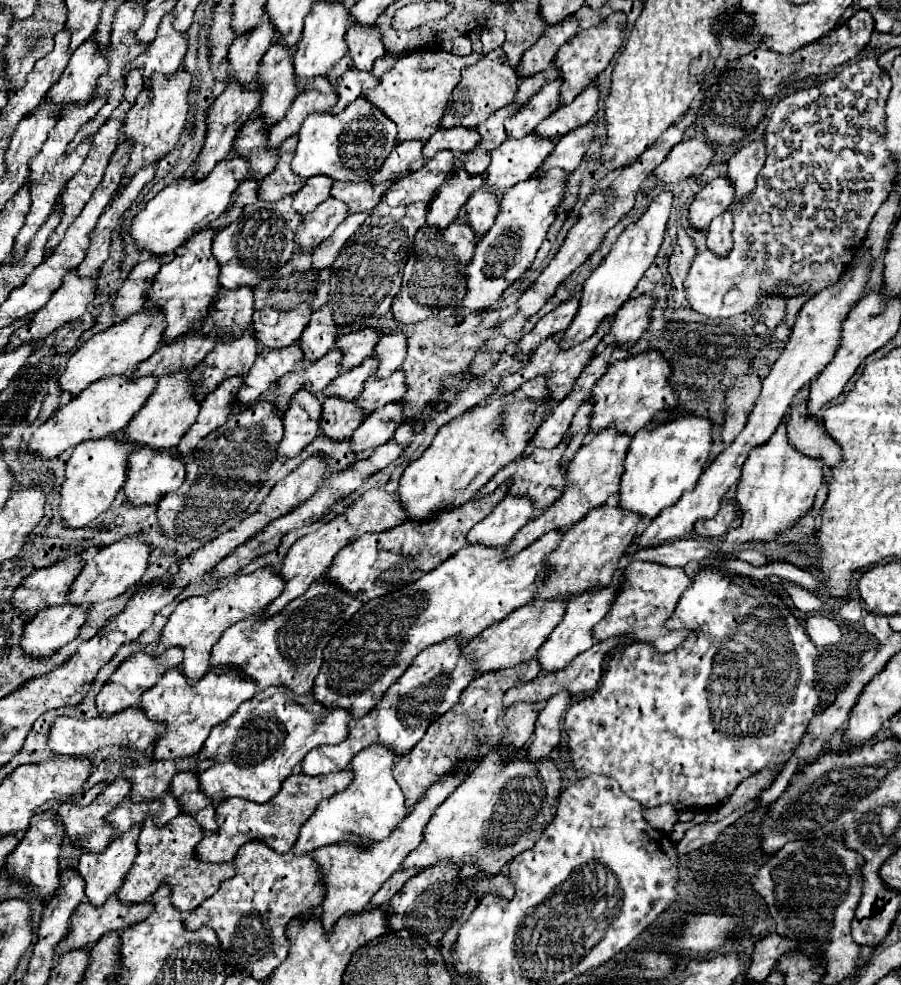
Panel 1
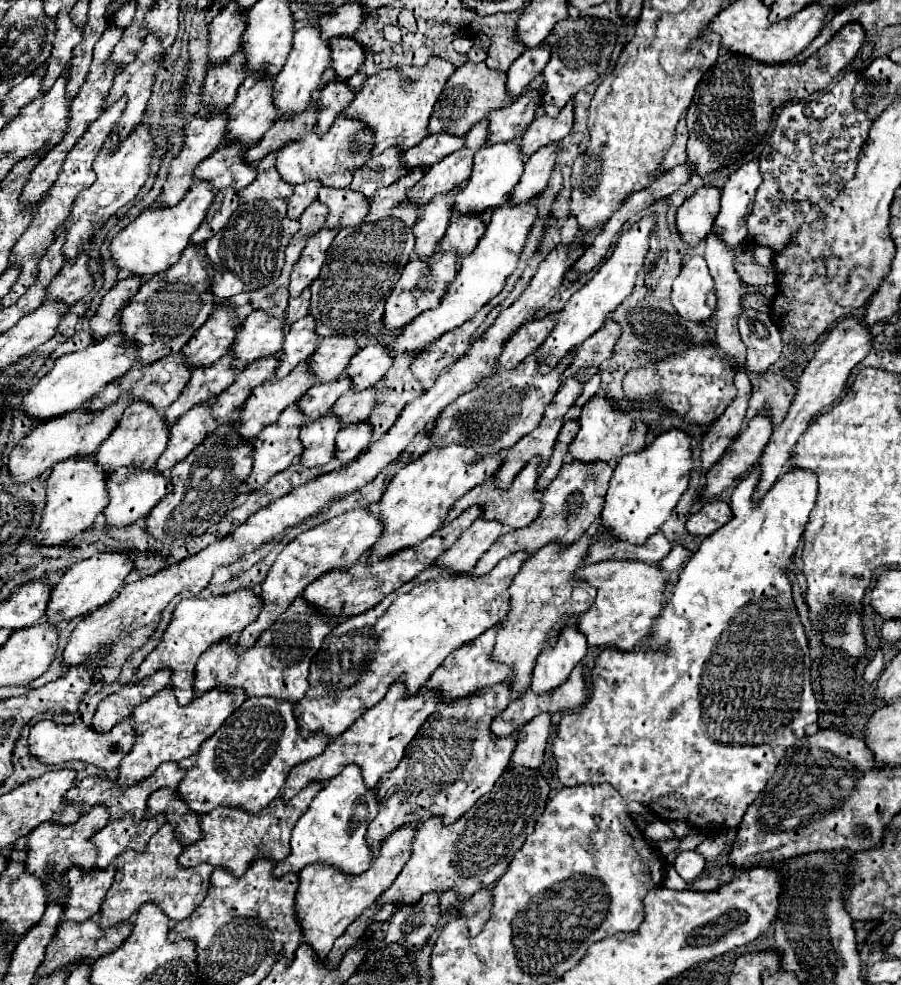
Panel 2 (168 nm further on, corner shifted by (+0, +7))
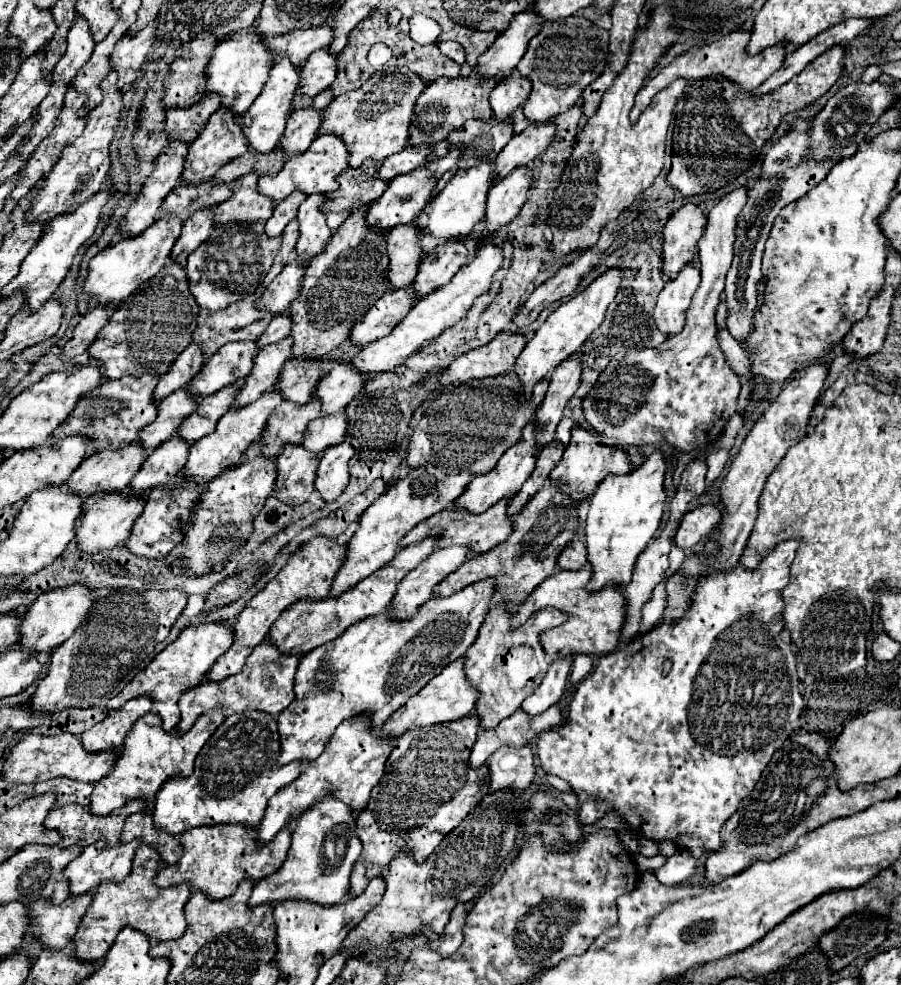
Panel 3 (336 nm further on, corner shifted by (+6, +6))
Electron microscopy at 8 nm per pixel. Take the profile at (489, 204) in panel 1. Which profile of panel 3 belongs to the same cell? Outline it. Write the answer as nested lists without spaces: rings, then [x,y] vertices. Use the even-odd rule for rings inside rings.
[[[448,240],[432,256],[432,260],[422,260],[418,274],[414,278],[416,296],[430,294],[438,286],[450,282],[450,278],[468,262],[468,250],[462,240]]]

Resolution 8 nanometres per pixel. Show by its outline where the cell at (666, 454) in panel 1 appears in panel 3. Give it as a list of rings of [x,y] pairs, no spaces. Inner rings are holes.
[[[656,450],[638,470],[624,476],[608,476],[598,486],[596,494],[590,500],[590,512],[586,518],[584,532],[588,546],[588,562],[592,566],[592,578],[586,584],[586,590],[590,594],[606,586],[624,588],[630,582],[634,562],[654,538],[654,532],[658,530],[662,518],[662,508],[666,500],[664,472],[666,464],[662,452]]]

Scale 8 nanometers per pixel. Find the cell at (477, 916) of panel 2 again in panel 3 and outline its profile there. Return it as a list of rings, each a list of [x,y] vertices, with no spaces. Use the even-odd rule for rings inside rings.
[[[456,904],[450,914],[450,922],[448,922],[444,934],[434,944],[430,944],[442,958],[448,958],[450,954],[454,954],[458,950],[458,946],[462,944],[464,922],[466,922],[466,908],[464,908],[464,904]]]

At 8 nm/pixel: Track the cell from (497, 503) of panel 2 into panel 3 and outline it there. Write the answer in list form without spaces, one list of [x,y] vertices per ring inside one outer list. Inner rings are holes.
[[[500,500],[498,504],[490,506],[482,514],[468,514],[464,510],[452,510],[452,508],[442,510],[436,516],[428,518],[426,522],[420,522],[402,542],[398,542],[398,546],[404,548],[404,546],[412,546],[412,544],[416,544],[428,536],[438,536],[440,540],[438,540],[436,548],[446,548],[446,546],[458,544],[458,546],[468,546],[476,554],[488,552],[490,548],[504,542],[512,532],[512,518],[506,516],[506,506],[508,506],[508,500]]]

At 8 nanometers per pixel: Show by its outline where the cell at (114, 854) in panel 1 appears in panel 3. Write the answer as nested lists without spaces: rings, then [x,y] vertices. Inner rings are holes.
[[[92,894],[72,896],[58,906],[48,904],[46,900],[34,902],[30,910],[30,928],[32,936],[46,948],[64,950],[70,942],[86,908],[92,902]]]

